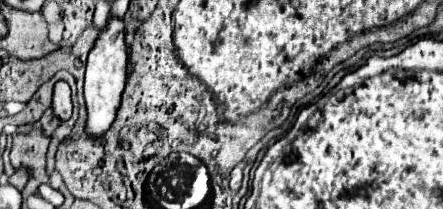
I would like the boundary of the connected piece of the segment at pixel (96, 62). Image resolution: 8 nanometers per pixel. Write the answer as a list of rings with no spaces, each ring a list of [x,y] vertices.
[[[111,17],[107,27],[99,33],[93,49],[87,57],[85,71],[85,101],[87,101],[87,133],[103,135],[115,121],[115,113],[121,103],[121,93],[127,79],[127,45],[125,45],[125,25],[121,19]]]

